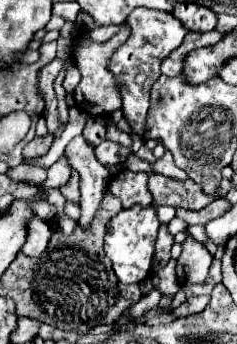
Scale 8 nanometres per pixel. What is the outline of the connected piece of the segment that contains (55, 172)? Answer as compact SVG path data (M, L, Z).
M61 156L49 170L47 170L47 180L41 184L41 188L59 188L63 186L71 176L71 166L67 164L67 158Z

